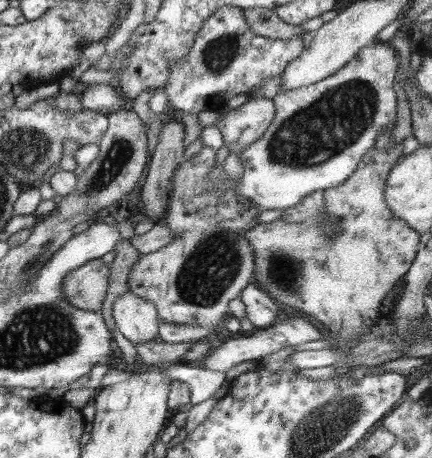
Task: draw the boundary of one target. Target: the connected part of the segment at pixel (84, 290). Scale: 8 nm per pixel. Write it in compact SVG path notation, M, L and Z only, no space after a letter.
M99 258L69 272L63 280L63 295L68 303L85 311L99 312L107 295L109 267Z

